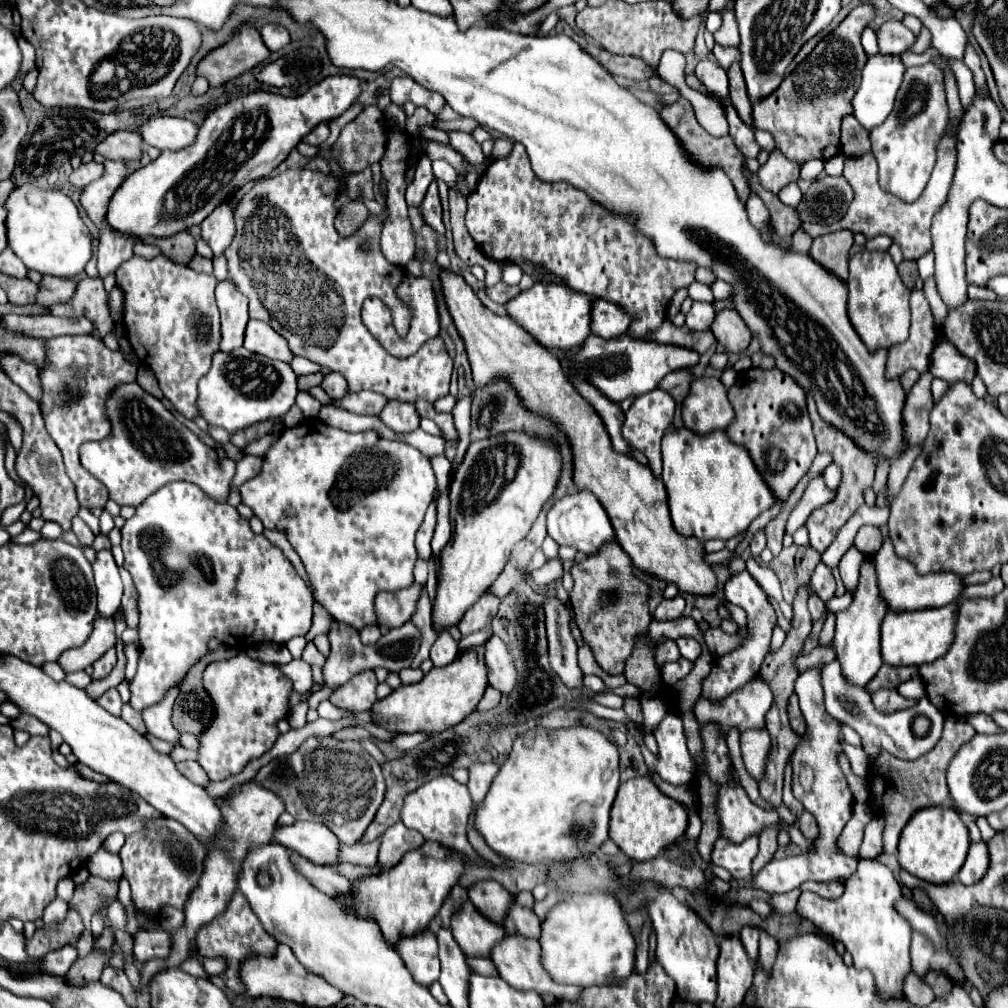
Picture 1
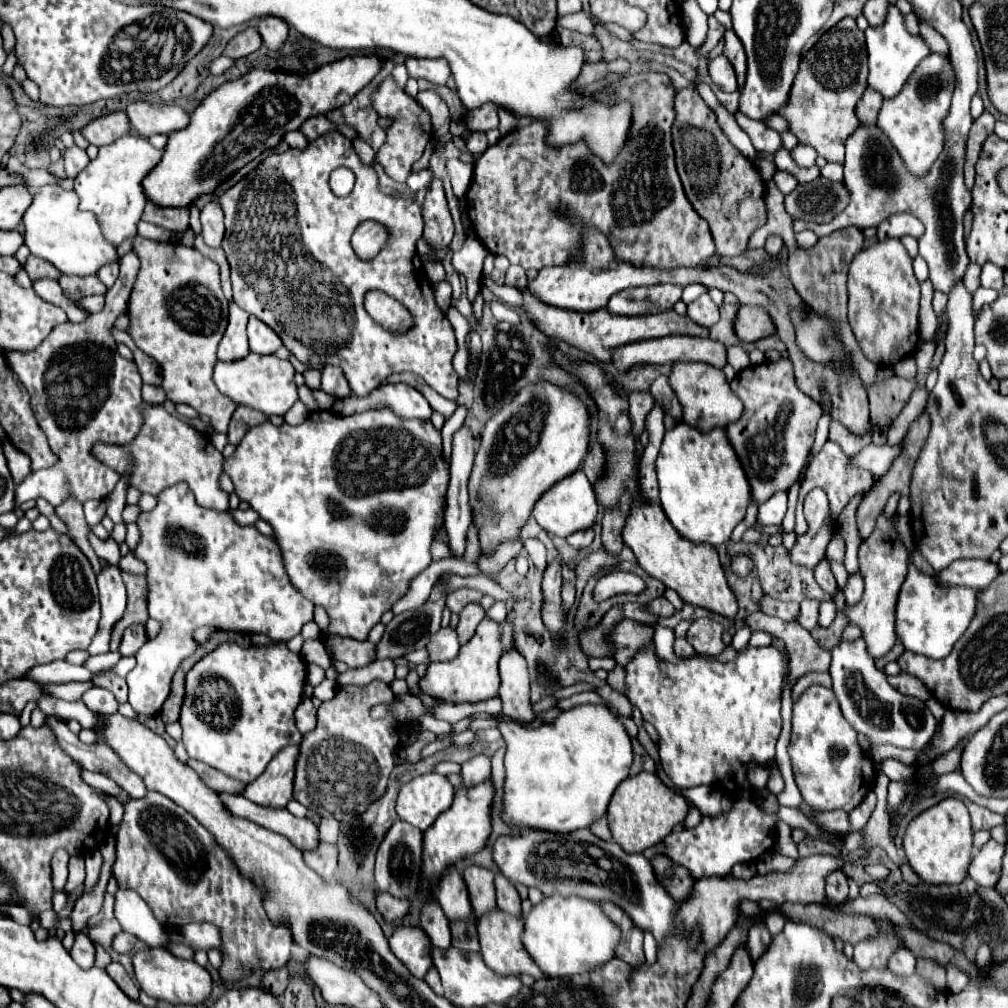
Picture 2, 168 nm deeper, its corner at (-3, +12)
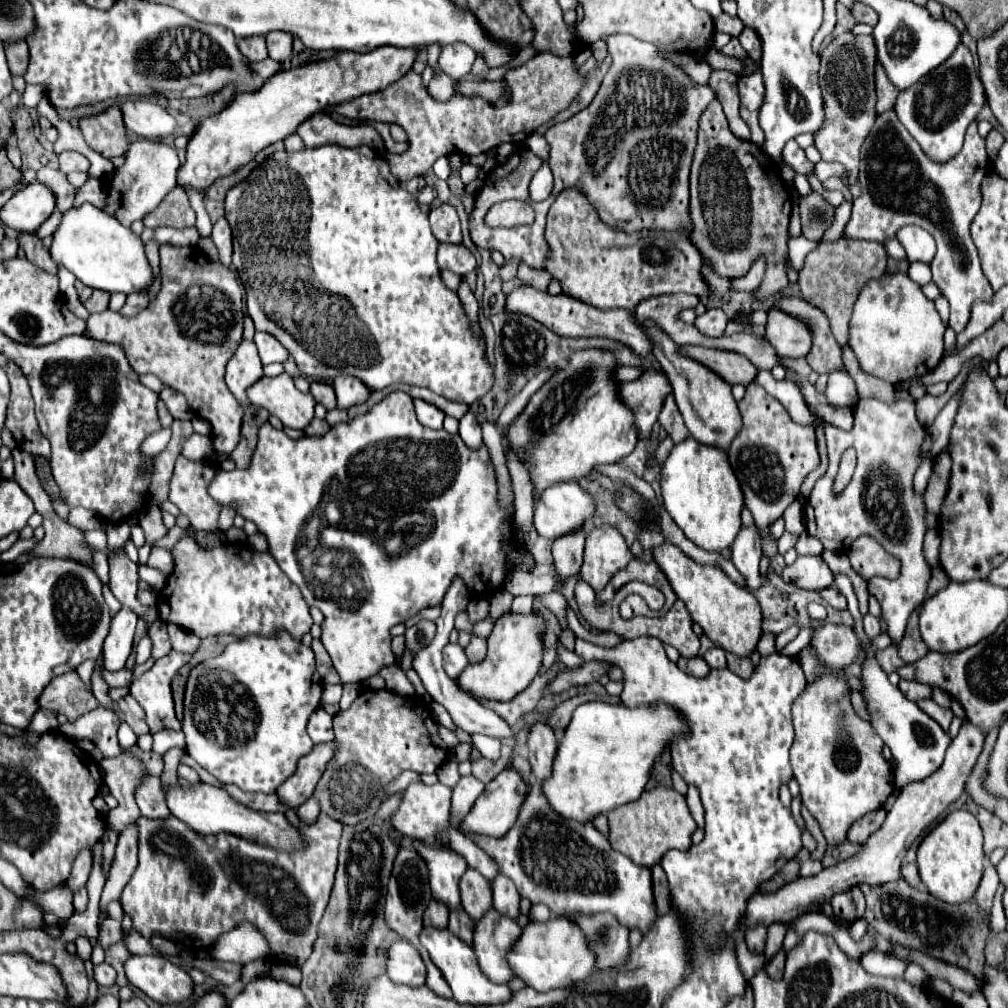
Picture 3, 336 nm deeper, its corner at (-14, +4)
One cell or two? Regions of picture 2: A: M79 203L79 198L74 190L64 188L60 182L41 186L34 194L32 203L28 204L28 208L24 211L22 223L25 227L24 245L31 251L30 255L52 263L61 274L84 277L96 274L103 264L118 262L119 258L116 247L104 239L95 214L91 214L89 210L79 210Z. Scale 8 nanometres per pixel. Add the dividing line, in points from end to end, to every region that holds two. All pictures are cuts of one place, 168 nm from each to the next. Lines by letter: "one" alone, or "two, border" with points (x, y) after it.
A: one

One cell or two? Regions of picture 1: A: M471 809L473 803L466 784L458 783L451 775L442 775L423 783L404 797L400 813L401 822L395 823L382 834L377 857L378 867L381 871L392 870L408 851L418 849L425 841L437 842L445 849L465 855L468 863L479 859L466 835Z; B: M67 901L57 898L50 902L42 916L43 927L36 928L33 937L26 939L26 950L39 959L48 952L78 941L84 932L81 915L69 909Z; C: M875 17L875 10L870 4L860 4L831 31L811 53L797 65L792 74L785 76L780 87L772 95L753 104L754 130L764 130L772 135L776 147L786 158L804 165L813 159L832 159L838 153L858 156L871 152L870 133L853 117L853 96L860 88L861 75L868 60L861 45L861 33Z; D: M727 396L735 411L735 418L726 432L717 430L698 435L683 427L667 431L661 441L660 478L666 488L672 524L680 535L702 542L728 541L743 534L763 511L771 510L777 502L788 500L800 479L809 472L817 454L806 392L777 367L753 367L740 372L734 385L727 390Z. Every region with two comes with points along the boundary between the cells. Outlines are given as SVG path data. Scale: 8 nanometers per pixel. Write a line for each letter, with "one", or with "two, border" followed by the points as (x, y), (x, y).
A: two, border (401, 822), (415, 830), (425, 840)
B: two, border (69, 909), (60, 922), (44, 924)
C: two, border (852, 115), (849, 114), (840, 123), (839, 140), (841, 152)
D: two, border (726, 432), (736, 444), (742, 445), (747, 450), (759, 475), (777, 501)

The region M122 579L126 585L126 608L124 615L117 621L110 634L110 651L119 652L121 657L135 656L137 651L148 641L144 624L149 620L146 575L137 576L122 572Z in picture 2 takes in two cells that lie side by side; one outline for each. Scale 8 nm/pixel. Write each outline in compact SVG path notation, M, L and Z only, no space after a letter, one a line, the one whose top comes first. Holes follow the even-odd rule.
M122 572L126 585L126 608L124 615L117 621L110 634L110 651L118 652L120 639L126 627L144 625L149 620L146 575L137 576Z
M131 625L126 627L123 632L118 652L121 657L135 656L137 651L148 641L144 625Z

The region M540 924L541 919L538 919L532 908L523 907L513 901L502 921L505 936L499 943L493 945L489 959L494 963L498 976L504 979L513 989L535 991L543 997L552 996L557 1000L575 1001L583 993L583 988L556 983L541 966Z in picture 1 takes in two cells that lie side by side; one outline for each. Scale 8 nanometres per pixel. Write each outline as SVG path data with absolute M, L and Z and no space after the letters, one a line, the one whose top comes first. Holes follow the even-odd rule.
M513 901L510 904L507 914L502 921L505 934L523 935L524 938L539 940L541 919L535 915L532 908L523 907Z
M505 934L503 939L493 945L490 958L498 976L504 979L510 987L519 991L535 991L543 997L552 996L557 1000L575 1001L583 993L583 988L573 985L563 985L552 980L551 975L541 966L541 947L539 940L524 938L523 935Z

